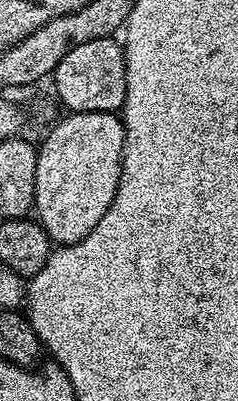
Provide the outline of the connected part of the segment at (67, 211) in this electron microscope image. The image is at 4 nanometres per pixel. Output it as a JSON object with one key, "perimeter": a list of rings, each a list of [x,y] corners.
{"perimeter":[[[73,112],[57,119],[49,128],[52,129],[49,130],[48,137],[44,141],[39,141],[36,154],[36,181],[34,182],[34,198],[36,201],[34,203],[34,216],[40,225],[44,227],[49,238],[52,239],[53,245],[77,244],[82,242],[82,238],[86,238],[86,234],[90,234],[90,230],[94,230],[94,226],[98,226],[99,220],[102,219],[102,214],[106,214],[106,210],[110,210],[110,202],[114,202],[114,194],[118,190],[118,178],[120,177],[120,167],[124,157],[124,121],[114,112]]]}

